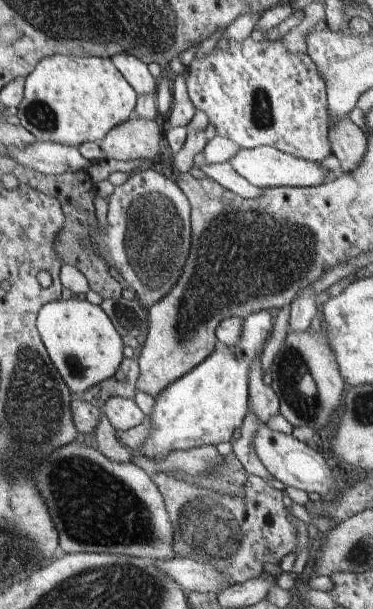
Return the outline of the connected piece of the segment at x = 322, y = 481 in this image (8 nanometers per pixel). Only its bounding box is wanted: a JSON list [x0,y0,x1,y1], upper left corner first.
[253,423,336,498]

